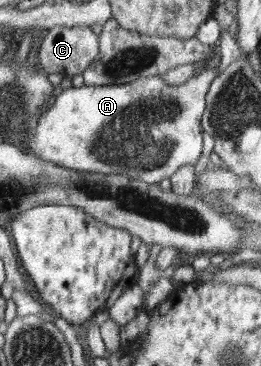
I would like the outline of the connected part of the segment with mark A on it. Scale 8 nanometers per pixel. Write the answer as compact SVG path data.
M202 69L180 85L170 85L164 76L152 75L122 86L84 85L68 88L56 96L56 102L46 109L38 127L26 136L26 150L42 160L50 160L62 168L78 172L126 175L148 184L170 179L182 166L195 165L202 156L200 116L204 116L209 88L215 80L202 78L202 75L206 72L212 74L212 71Z

